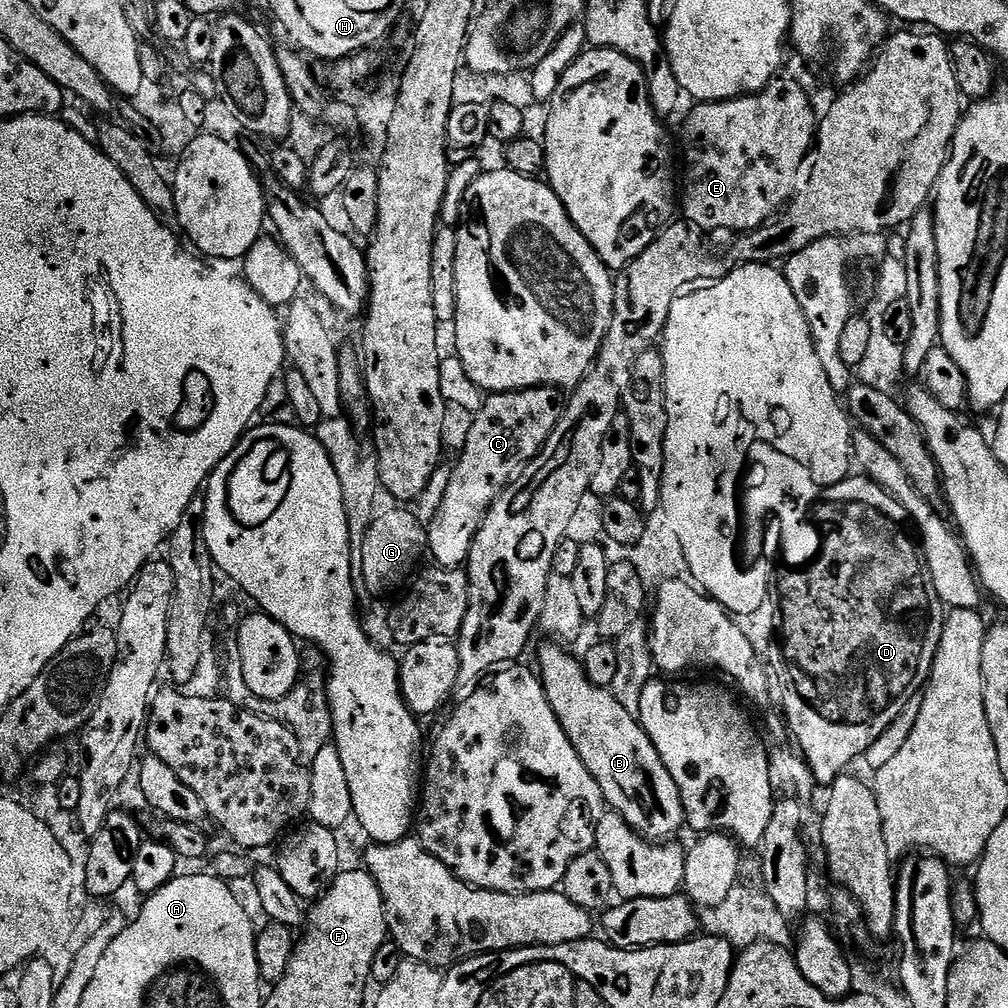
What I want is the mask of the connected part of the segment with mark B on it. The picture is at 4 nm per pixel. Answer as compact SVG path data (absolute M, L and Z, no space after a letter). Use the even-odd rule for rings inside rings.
M559 643L544 644L540 648L540 668L538 675L543 683L545 696L549 700L554 714L562 730L576 747L576 753L582 758L586 770L590 770L592 777L598 782L602 799L611 811L619 812L621 818L645 840L664 842L686 824L684 807L676 780L670 778L668 766L662 762L660 749L656 748L645 734L639 719L628 712L625 706L612 696L608 688L600 688L588 680L584 672L583 663L572 656Z

